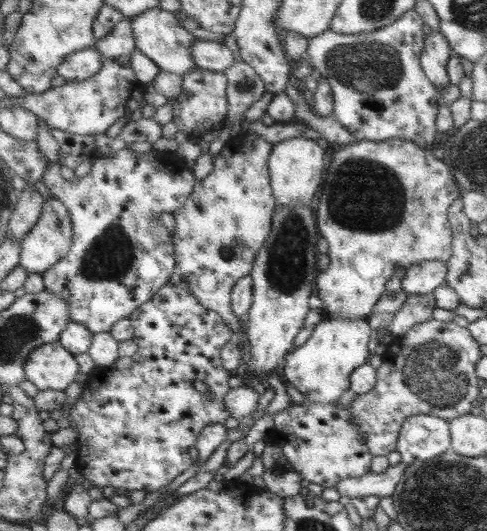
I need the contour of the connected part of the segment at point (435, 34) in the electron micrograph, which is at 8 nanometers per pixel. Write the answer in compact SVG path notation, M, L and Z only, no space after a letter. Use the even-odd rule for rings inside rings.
M432 29L430 35L425 35L421 65L428 79L438 87L439 91L448 85L445 66L451 53L451 48L438 30Z

